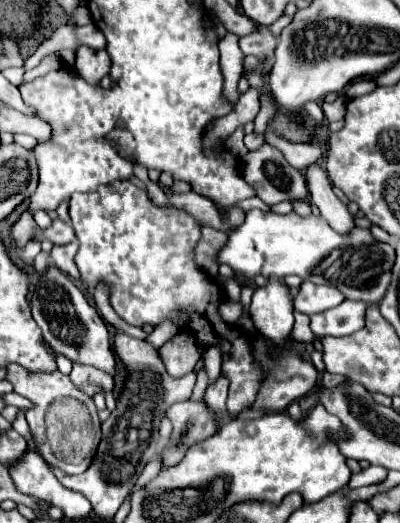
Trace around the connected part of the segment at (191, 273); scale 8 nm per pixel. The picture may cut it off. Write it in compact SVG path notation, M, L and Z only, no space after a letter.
M130 180L104 184L104 188L98 188L96 192L72 196L70 198L70 218L72 218L72 226L76 230L76 236L80 240L76 264L80 268L80 274L84 276L84 282L88 284L88 290L92 292L96 282L106 280L110 284L112 308L116 310L116 314L120 318L124 318L128 324L134 324L134 326L142 326L146 322L156 326L164 318L178 318L180 308L188 308L188 318L180 320L180 326L194 332L198 344L222 348L222 354L224 354L222 374L228 376L228 380L230 380L228 412L246 410L258 392L258 386L262 382L262 372L252 362L250 342L248 342L246 334L226 326L224 320L220 320L220 316L216 312L216 304L222 302L220 286L194 266L192 250L194 250L196 242L200 240L200 224L190 214L186 214L174 206L168 210L154 206L148 200L146 190L138 188Z

